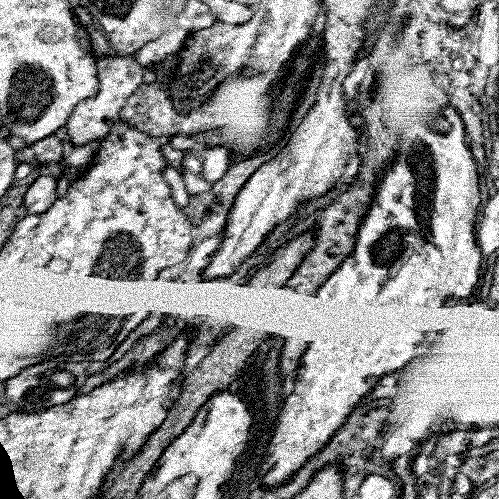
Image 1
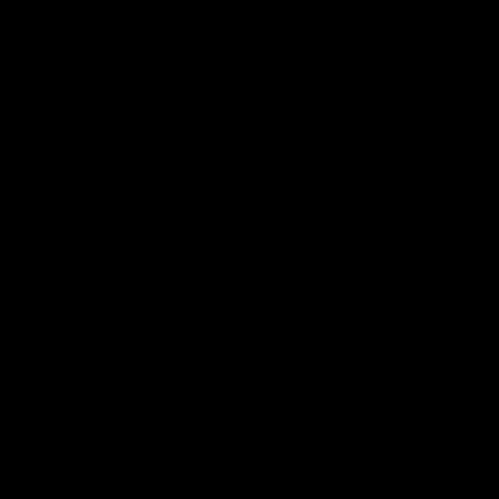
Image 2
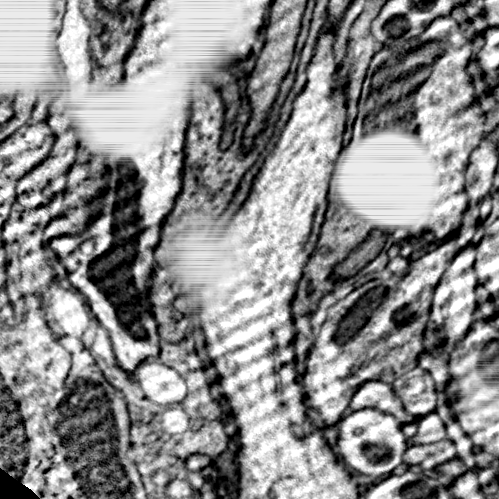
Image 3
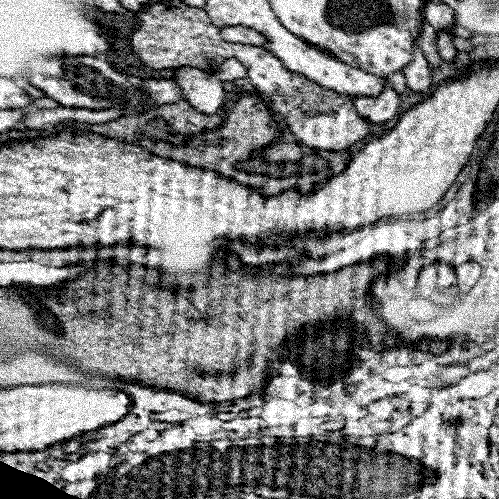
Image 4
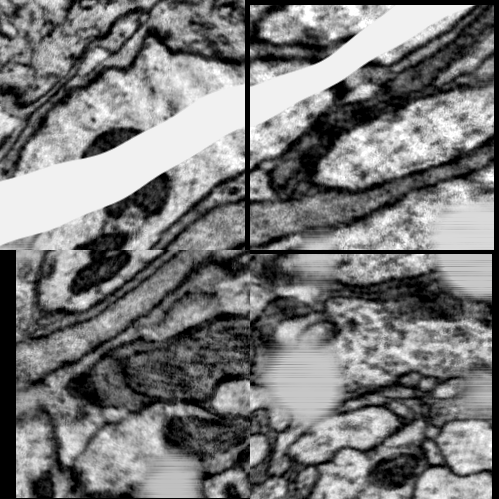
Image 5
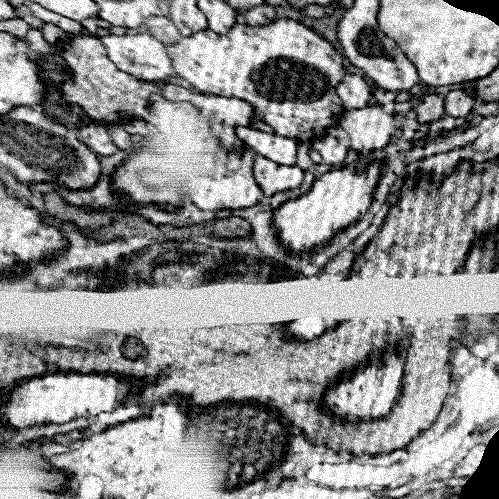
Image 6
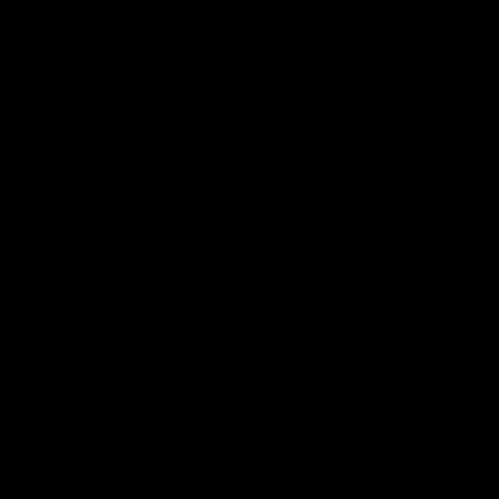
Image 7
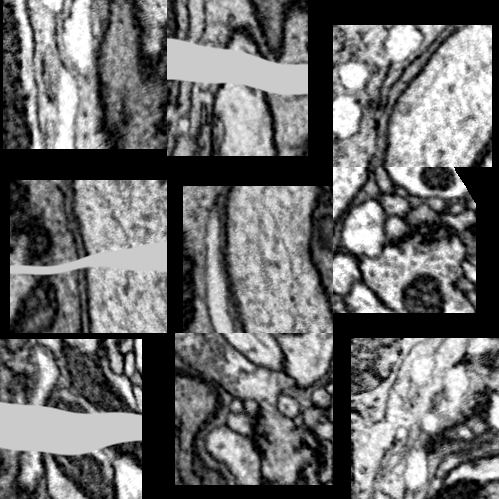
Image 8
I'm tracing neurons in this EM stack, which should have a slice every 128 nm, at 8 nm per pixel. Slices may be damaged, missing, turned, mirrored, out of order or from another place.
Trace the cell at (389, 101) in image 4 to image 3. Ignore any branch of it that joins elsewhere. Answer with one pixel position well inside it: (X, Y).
(377, 395)

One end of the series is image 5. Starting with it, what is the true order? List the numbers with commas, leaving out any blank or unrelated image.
5, 1, 3, 8, 4, 6

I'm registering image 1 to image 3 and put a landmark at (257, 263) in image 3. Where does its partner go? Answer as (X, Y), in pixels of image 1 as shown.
(294, 186)

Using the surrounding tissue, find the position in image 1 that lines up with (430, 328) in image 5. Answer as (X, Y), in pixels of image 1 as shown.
(91, 268)

